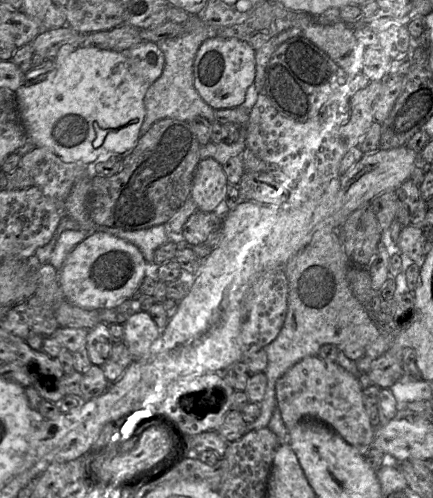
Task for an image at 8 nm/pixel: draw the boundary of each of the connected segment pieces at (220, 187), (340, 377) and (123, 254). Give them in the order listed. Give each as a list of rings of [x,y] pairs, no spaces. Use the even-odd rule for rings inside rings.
[[[213,158],[202,159],[195,173],[191,198],[199,211],[220,211],[227,200],[229,182],[223,165]]]
[[[311,354],[293,363],[279,376],[275,383],[276,404],[288,430],[302,419],[322,418],[364,455],[374,442],[374,427],[363,404],[361,387],[357,378],[333,359]]]
[[[93,231],[67,256],[58,271],[64,298],[84,309],[102,310],[117,307],[130,299],[147,274],[148,262],[132,243],[102,231]]]

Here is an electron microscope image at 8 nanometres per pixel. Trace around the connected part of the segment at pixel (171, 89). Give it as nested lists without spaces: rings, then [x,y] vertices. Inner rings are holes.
[[[191,15],[183,26],[181,36],[156,43],[164,53],[165,65],[161,76],[146,92],[144,98],[146,116],[140,128],[140,137],[145,135],[154,123],[164,118],[191,121],[196,117],[204,117],[215,122],[215,109],[201,98],[194,86],[194,61],[202,43],[211,37],[216,37],[217,28],[224,27],[208,25],[197,15]]]

